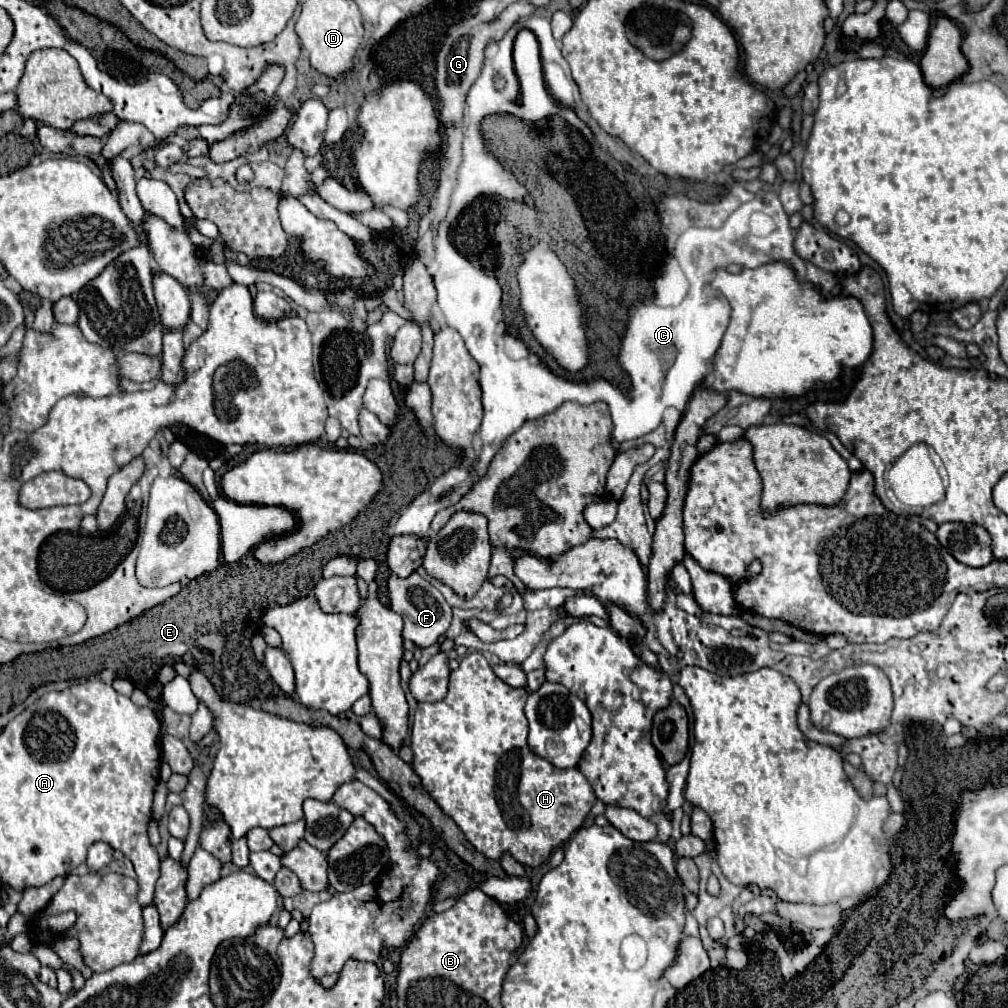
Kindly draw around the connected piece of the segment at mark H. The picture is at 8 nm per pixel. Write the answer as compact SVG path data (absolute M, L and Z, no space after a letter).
M482 653L466 655L460 667L450 673L448 695L436 703L418 703L412 727L412 767L476 851L494 861L500 861L508 853L522 865L538 867L582 827L596 803L596 795L578 769L556 769L548 759L532 753L526 741L526 699L528 691L524 687L510 687L498 679Z

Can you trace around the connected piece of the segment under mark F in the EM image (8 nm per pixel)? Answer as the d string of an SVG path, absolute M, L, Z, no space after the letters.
M412 573L406 579L400 579L396 575L390 575L388 579L388 597L390 597L390 607L404 619L404 639L414 641L418 647L430 647L436 643L440 635L446 633L452 621L452 609L442 597L442 593L430 585L424 577L418 573Z

